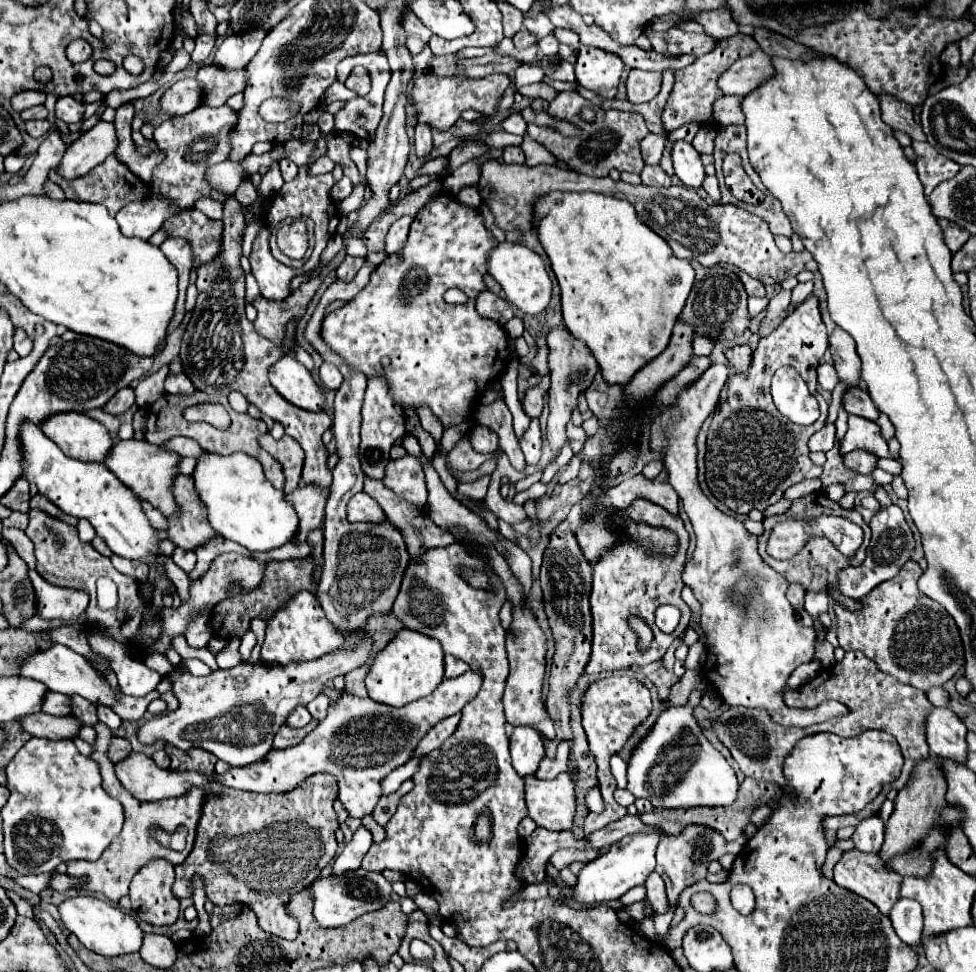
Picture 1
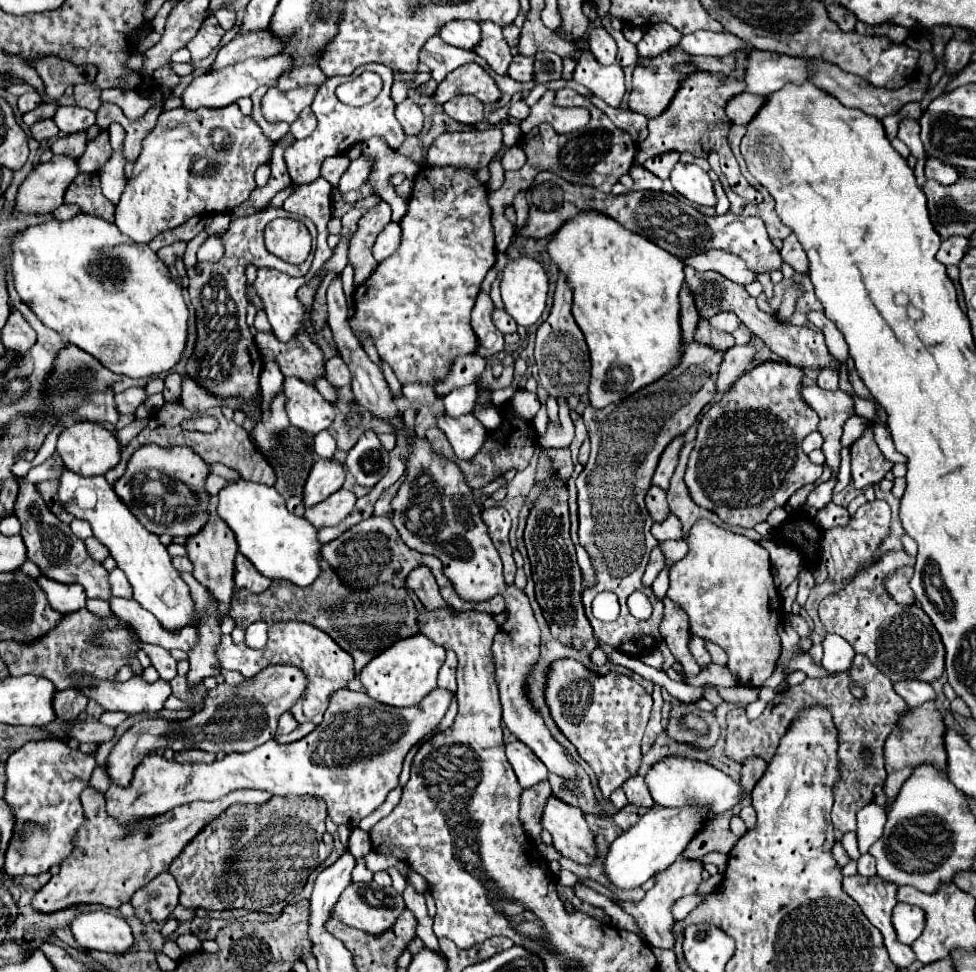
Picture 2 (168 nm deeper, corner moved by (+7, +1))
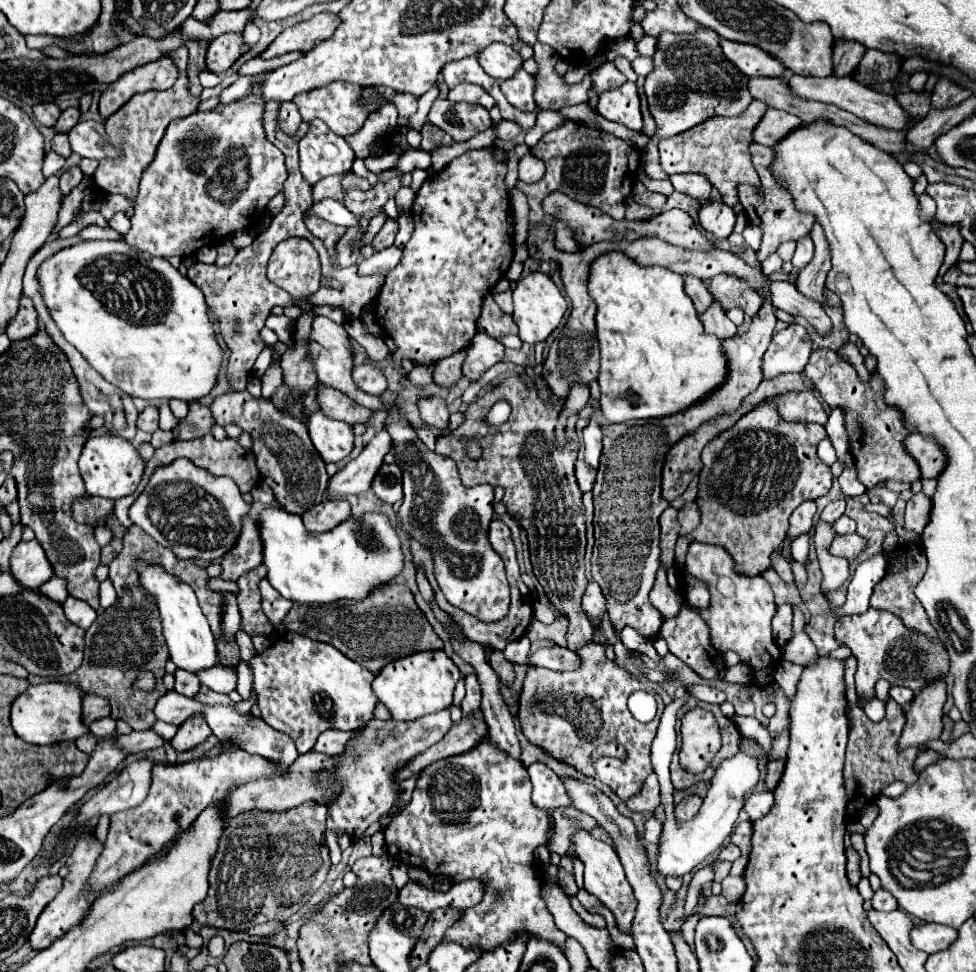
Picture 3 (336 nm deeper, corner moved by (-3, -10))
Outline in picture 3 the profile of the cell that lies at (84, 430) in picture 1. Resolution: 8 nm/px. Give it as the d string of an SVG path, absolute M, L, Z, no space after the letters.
M103 435L103 437L91 437L79 457L79 473L83 477L85 489L89 495L107 497L107 499L121 499L131 495L145 471L145 461L137 453L137 449L117 435Z

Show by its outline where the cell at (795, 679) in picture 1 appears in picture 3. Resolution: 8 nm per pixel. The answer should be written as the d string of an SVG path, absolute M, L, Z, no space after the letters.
M735 714L732 719L742 736L747 738L755 737L757 743L759 743L767 753L771 751L771 743L773 743L773 739L771 739L769 731L767 731L767 729L765 729L757 719L737 714Z

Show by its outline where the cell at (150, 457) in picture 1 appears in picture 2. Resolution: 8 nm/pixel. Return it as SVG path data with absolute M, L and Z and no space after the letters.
M145 444L133 452L125 474L113 484L113 488L149 532L157 536L169 534L187 538L197 534L207 522L207 492L203 488L207 474L207 464L191 448L161 448Z

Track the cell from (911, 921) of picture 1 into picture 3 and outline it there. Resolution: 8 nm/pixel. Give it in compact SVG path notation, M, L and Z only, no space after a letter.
M923 923L911 931L911 941L917 949L933 955L945 951L957 939L957 929L937 923Z

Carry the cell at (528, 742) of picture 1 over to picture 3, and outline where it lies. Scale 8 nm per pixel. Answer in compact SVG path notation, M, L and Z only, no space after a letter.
M533 763L527 771L529 771L531 783L533 783L533 803L539 809L553 811L555 807L571 807L573 805L563 783L549 767L545 767L543 763Z

